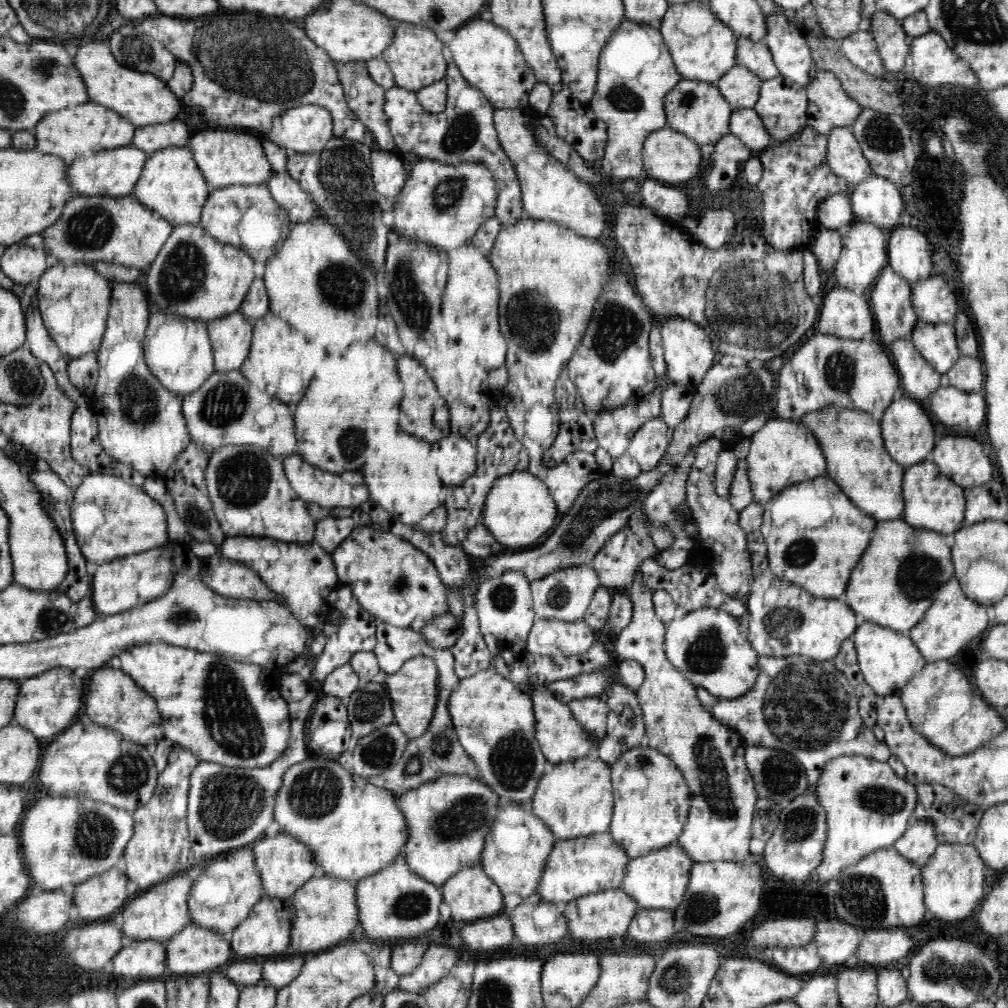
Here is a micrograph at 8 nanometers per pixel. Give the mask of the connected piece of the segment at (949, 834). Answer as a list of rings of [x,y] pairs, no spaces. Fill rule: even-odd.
[[[923,783],[916,785],[916,809],[914,810],[913,820],[928,819],[932,821],[936,841],[940,844],[973,844],[976,837],[978,824],[984,816],[984,810],[977,805],[971,804],[960,796],[954,796],[948,789],[935,783]]]

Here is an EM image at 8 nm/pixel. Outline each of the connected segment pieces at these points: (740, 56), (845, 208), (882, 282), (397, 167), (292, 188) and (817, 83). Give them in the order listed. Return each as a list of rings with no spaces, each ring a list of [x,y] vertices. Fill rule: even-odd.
[[[738,36],[735,60],[736,64],[746,67],[764,81],[779,75],[772,53],[765,42],[754,42],[751,38]]]
[[[848,193],[831,194],[817,208],[819,224],[826,229],[847,229],[855,218]]]
[[[888,264],[880,271],[878,278],[874,281],[872,291],[869,292],[873,320],[878,326],[882,342],[886,345],[890,345],[894,340],[902,339],[907,335],[912,336],[914,328],[920,323],[918,316],[913,312],[912,304],[909,302],[911,285],[904,277],[896,274]]]
[[[374,148],[371,151],[371,171],[374,188],[380,196],[396,198],[406,182],[406,168],[398,153]]]
[[[274,172],[266,185],[276,204],[287,212],[291,224],[305,223],[318,215],[318,208],[311,196],[287,172]]]
[[[818,70],[804,86],[808,108],[807,126],[820,135],[828,135],[837,126],[850,127],[862,108],[848,96],[833,72]]]

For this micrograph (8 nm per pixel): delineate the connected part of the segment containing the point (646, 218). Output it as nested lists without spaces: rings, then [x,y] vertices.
[[[617,202],[617,206],[614,206],[614,214],[616,214],[616,228],[614,228],[614,234],[616,234],[616,240],[618,244],[622,246],[622,250],[626,252],[626,258],[632,266],[632,274],[634,274],[634,282],[636,283],[637,291],[640,293],[640,297],[646,306],[647,310],[650,310],[652,316],[658,316],[658,318],[674,318],[678,316],[678,319],[688,320],[696,325],[699,325],[706,335],[712,340],[712,349],[714,349],[719,356],[728,354],[729,356],[740,356],[745,361],[754,360],[758,358],[761,361],[770,360],[778,354],[782,354],[790,344],[792,344],[792,336],[794,332],[798,332],[798,338],[816,322],[820,314],[820,306],[814,302],[814,299],[808,295],[806,289],[804,289],[804,255],[802,249],[776,249],[771,247],[760,238],[754,242],[728,242],[724,244],[722,248],[718,250],[712,250],[704,245],[695,234],[684,231],[684,228],[680,226],[679,222],[673,222],[667,218],[660,217],[654,213],[649,207],[638,206],[620,206],[620,202]]]

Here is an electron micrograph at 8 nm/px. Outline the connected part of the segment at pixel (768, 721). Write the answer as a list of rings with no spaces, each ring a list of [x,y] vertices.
[[[758,655],[757,668],[757,679],[756,682],[753,684],[753,687],[749,689],[748,692],[745,692],[742,696],[736,697],[735,699],[721,699],[715,697],[713,694],[710,694],[710,692],[705,690],[705,688],[696,688],[697,699],[700,701],[701,707],[704,708],[704,710],[712,715],[714,718],[716,718],[716,720],[719,720],[722,724],[725,724],[734,732],[739,733],[739,735],[743,739],[744,746],[760,745],[760,748],[782,749],[786,752],[789,752],[792,756],[796,757],[800,761],[800,764],[802,764],[802,766],[805,768],[808,777],[807,780],[809,782],[809,785],[812,787],[817,784],[817,773],[822,770],[823,766],[829,760],[835,759],[836,757],[858,755],[873,758],[879,760],[880,762],[887,762],[888,758],[890,758],[891,752],[889,751],[888,745],[883,741],[878,741],[876,737],[874,737],[872,729],[868,728],[867,725],[864,724],[863,717],[860,716],[859,702],[855,693],[855,688],[847,681],[845,674],[834,666],[832,660],[819,661],[818,659],[812,659],[804,655],[794,655],[787,657]]]

